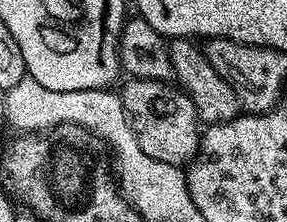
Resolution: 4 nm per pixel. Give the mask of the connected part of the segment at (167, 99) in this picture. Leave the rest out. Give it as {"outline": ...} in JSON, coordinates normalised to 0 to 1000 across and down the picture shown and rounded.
{"outline":[[[470,347],[443,365],[449,374],[436,383],[432,410],[415,414],[415,437],[432,464],[467,617],[481,617],[495,689],[537,725],[603,743],[652,739],[679,703],[704,604],[704,559],[683,532],[669,459],[648,437],[631,441],[610,405],[599,414],[585,374]]]}

